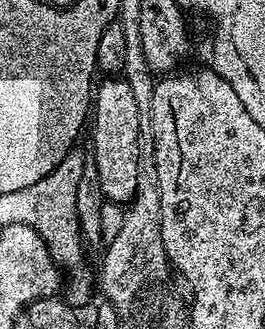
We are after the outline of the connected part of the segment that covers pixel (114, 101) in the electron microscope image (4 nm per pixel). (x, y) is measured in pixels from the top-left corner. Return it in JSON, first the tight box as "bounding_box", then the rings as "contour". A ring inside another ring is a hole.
{"bounding_box":[90,76,138,204],"contour":[[[108,76],[105,82],[95,87],[90,107],[90,130],[92,146],[90,152],[98,164],[98,180],[109,203],[128,204],[135,196],[138,176],[138,107],[134,101],[133,89],[123,77]]]}

